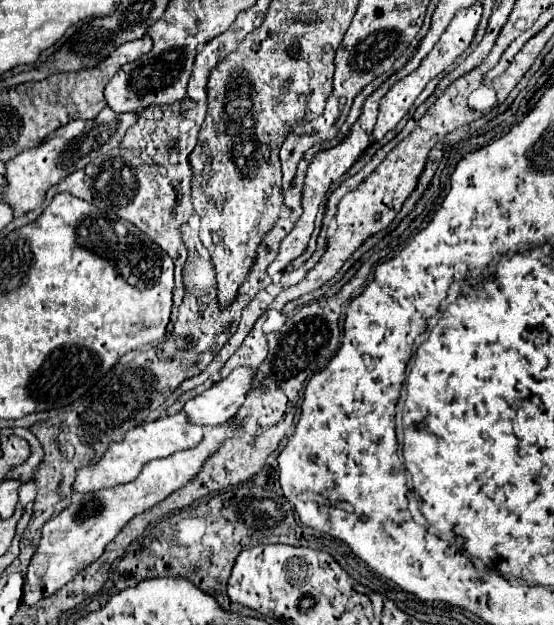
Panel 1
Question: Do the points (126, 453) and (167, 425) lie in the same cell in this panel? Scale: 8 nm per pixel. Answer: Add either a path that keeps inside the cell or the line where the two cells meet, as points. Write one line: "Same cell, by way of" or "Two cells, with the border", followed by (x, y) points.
Same cell, by way of (145, 440)

